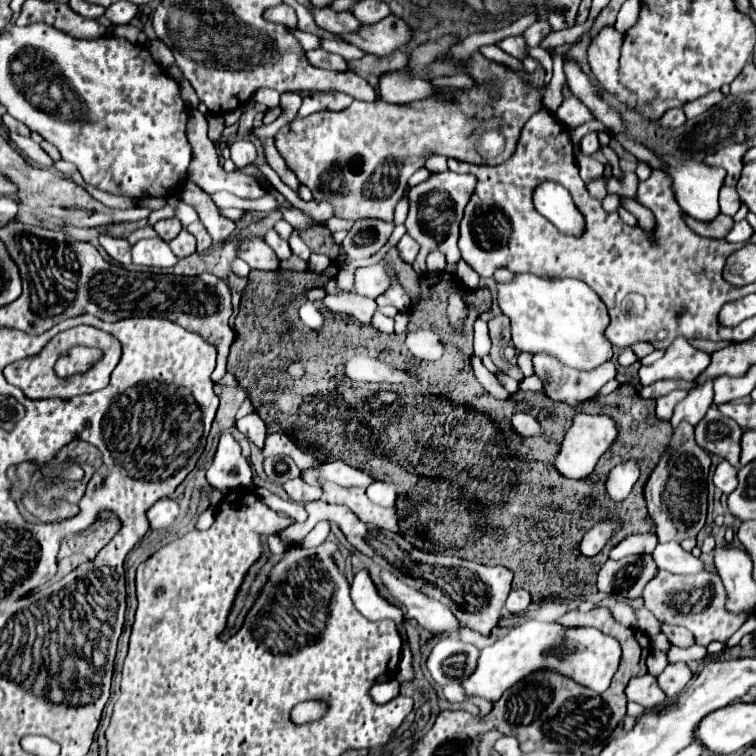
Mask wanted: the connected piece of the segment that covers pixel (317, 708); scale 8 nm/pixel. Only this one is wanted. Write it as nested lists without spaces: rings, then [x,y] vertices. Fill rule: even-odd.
[[[305,701],[305,703],[299,703],[293,713],[291,713],[291,719],[297,723],[297,725],[303,725],[303,723],[309,723],[309,721],[315,721],[315,719],[321,719],[323,713],[325,713],[325,703],[321,701]]]

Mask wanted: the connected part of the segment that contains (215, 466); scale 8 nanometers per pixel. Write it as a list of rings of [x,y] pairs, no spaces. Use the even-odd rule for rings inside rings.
[[[223,433],[219,439],[217,453],[213,457],[211,467],[207,469],[207,481],[211,487],[219,489],[227,495],[233,489],[251,489],[251,465],[241,455],[239,443],[231,437],[231,433]]]

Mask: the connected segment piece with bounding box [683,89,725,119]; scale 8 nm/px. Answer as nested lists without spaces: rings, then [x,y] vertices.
[[[717,89],[717,91],[709,93],[709,95],[705,95],[705,97],[699,97],[697,101],[689,101],[689,103],[685,103],[683,111],[685,111],[685,115],[687,115],[689,119],[693,119],[693,117],[697,117],[697,115],[705,113],[709,107],[717,105],[717,103],[719,103],[719,101],[723,101],[723,99],[725,99],[725,95]]]

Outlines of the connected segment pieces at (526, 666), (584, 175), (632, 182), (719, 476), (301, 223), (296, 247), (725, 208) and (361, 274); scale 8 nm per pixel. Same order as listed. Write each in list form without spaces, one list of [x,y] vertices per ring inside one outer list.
[[[525,621],[523,625],[511,629],[505,637],[497,639],[493,645],[485,647],[479,655],[477,669],[471,677],[463,681],[467,695],[481,695],[485,699],[497,701],[507,689],[517,685],[521,677],[537,671],[553,671],[567,677],[583,687],[603,693],[611,677],[615,675],[621,661],[621,645],[615,637],[609,637],[593,627],[563,627],[559,623]]]
[[[580,151],[576,157],[576,161],[579,168],[579,175],[583,181],[589,181],[593,177],[603,175],[603,165],[599,161],[595,161],[593,157],[587,156]]]
[[[625,173],[623,179],[617,179],[617,177],[609,177],[607,179],[609,193],[625,195],[625,197],[631,197],[631,199],[635,199],[635,191],[637,191],[638,185],[639,179],[637,179],[635,173]]]
[[[721,461],[715,469],[713,475],[713,483],[715,487],[719,487],[725,495],[733,493],[733,489],[737,487],[737,469],[733,465],[729,465],[729,461]]]
[[[281,209],[283,211],[283,219],[287,219],[295,229],[307,229],[309,225],[321,225],[319,221],[313,221],[313,219],[309,219],[303,211],[299,211],[299,209]]]
[[[293,233],[291,235],[291,239],[289,239],[289,245],[291,245],[291,249],[293,249],[293,253],[297,255],[297,257],[301,257],[303,261],[307,261],[309,259],[309,255],[311,255],[311,249],[301,241],[301,237],[299,237],[299,233]]]
[[[723,187],[721,195],[719,195],[719,205],[721,205],[721,213],[725,215],[735,215],[739,209],[739,195],[735,187]]]
[[[369,265],[355,269],[355,293],[367,297],[379,297],[389,287],[389,277],[385,275],[381,265]]]

